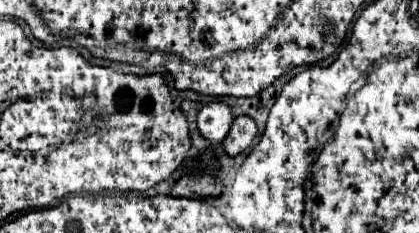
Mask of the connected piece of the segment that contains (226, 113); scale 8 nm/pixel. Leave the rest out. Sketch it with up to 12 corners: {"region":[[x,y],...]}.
{"region":[[212,102],[198,112],[198,130],[222,142],[232,126],[232,110]]}

